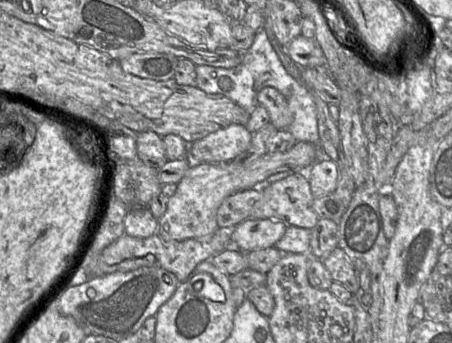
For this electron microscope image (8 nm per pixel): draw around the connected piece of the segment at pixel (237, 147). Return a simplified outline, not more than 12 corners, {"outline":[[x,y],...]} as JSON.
{"outline":[[231,124],[189,145],[194,163],[225,163],[252,133]]}

